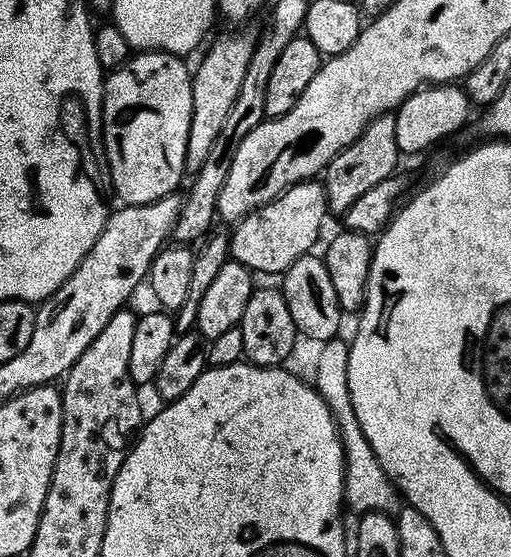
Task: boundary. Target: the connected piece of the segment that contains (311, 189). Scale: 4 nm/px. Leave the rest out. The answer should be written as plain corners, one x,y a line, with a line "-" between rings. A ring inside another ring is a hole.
316,181
295,183
283,191
277,199
255,207
246,218
231,228
228,254
235,262
253,273
283,276
284,272
298,261
298,257
309,254
320,239
324,218
329,218
328,198
323,186

